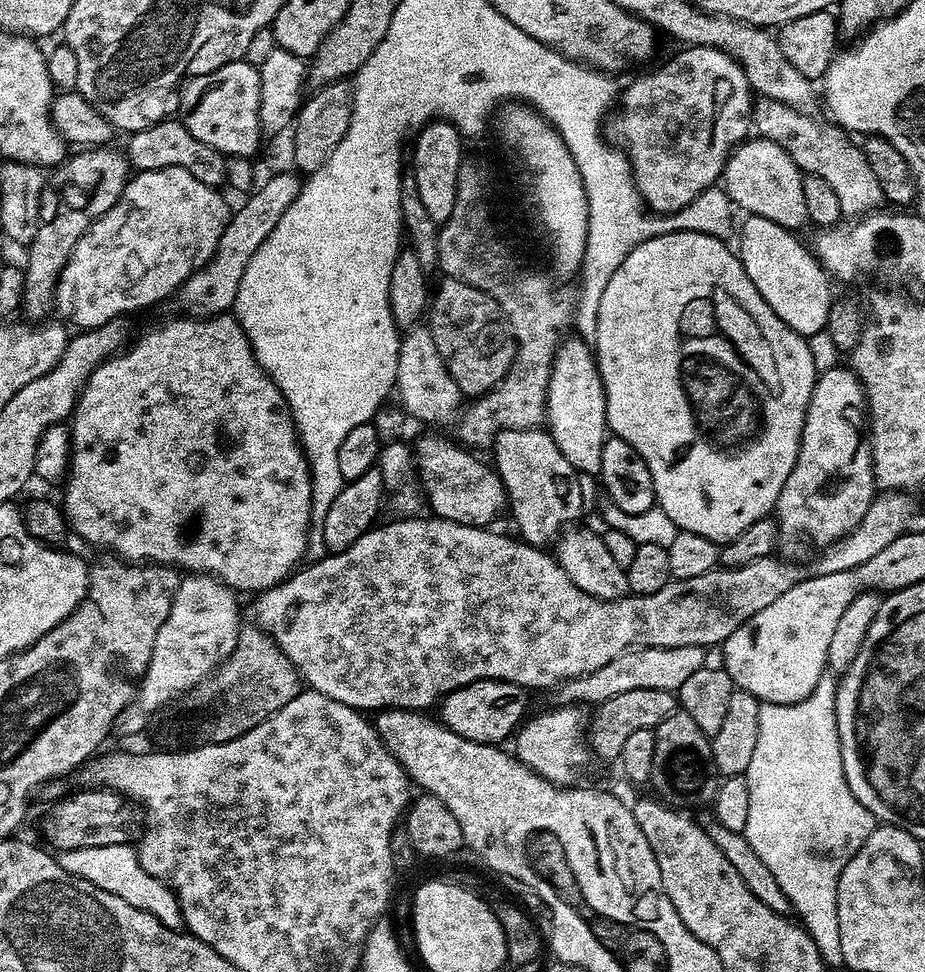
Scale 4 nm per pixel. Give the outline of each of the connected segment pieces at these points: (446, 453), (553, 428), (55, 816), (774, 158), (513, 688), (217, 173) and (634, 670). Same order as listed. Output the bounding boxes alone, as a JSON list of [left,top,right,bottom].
[[414,436,508,528],[545,336,608,475],[44,786,138,852],[722,138,809,230],[439,680,529,745],[127,119,226,189],[555,646,705,706]]

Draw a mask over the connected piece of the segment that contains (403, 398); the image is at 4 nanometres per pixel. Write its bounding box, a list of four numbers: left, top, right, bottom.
[394,326,462,424]

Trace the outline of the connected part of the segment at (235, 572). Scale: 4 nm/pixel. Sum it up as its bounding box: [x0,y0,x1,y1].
[62,315,312,594]

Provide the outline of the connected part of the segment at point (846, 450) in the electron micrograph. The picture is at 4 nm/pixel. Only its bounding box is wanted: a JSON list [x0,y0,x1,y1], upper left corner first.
[774,367,877,562]

